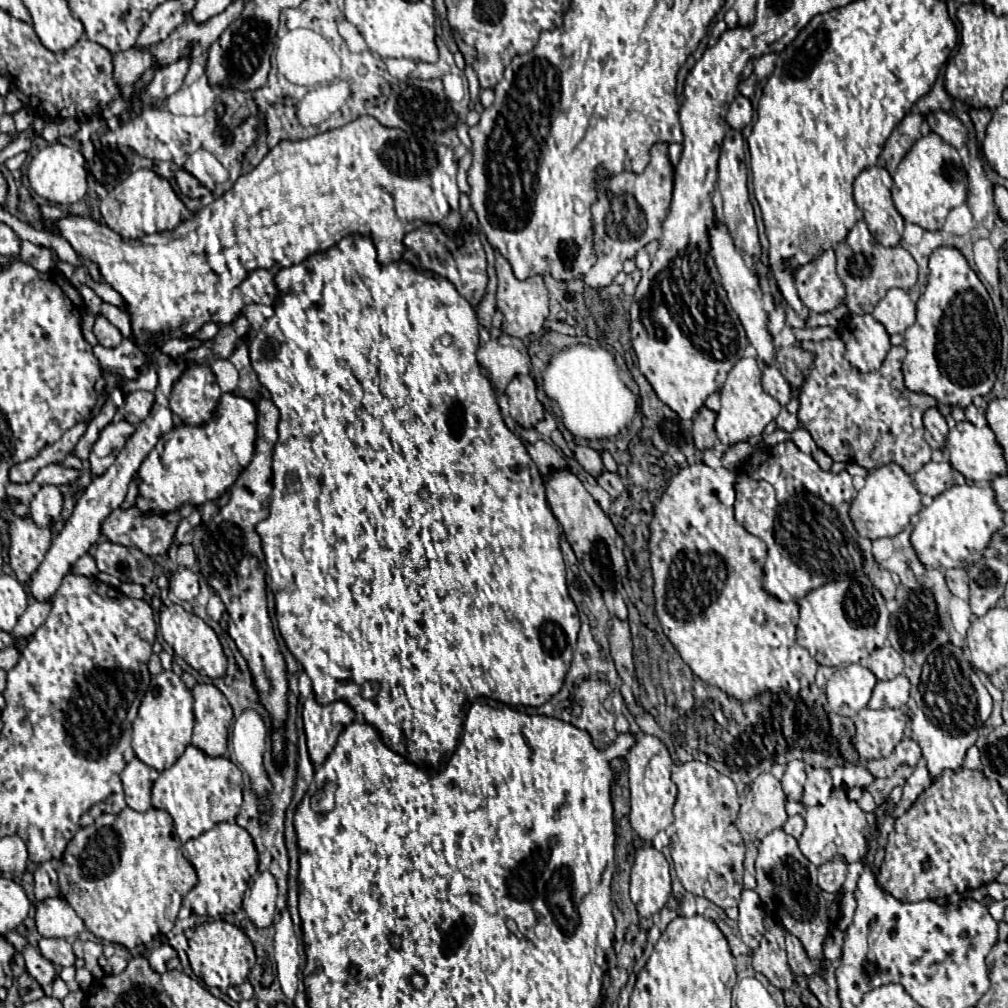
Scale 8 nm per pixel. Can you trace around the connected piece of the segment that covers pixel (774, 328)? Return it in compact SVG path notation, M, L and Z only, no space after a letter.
M775 302L775 310L769 316L769 332L775 336L785 326L785 308L781 302Z

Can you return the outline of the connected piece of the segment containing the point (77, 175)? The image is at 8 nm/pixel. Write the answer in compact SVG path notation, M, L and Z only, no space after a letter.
M59 142L49 144L47 148L39 150L27 168L27 178L31 188L45 200L61 206L69 206L73 202L79 202L87 192L87 170L85 170L85 158L79 150L73 150L69 146L63 146Z

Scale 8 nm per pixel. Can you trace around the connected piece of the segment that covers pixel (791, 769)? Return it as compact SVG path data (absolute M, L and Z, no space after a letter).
M791 760L787 764L783 778L781 778L783 792L787 794L787 798L799 800L803 794L803 782L805 782L805 762L803 760Z

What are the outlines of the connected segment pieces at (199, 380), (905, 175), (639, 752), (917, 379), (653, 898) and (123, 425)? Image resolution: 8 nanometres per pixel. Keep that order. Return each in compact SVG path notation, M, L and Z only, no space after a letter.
M208 365L187 366L173 384L169 408L185 424L199 426L207 422L221 398L221 390Z
M935 132L915 142L915 146L897 166L893 182L897 188L891 188L891 194L897 212L905 222L917 224L929 232L941 230L949 210L961 206L967 200L967 174L961 164L959 152Z
M643 734L629 750L629 786L631 786L631 826L641 840L651 842L653 836L673 822L673 804L677 798L677 786L671 780L671 754L667 746L657 738Z
M941 246L929 258L929 282L921 298L917 300L917 322L905 332L905 348L907 356L903 360L903 376L905 386L919 394L929 394L941 404L967 408L975 396L987 396L995 382L995 356L997 346L1001 342L999 324L995 318L993 302L977 278L977 274L969 268L963 254L955 248Z
M639 848L631 868L631 900L639 916L651 918L671 895L670 866L661 850Z
M125 420L109 424L109 426L105 426L105 430L101 430L101 436L93 444L93 450L91 450L91 456L89 456L93 476L103 474L115 462L117 454L123 450L127 438L133 432L135 432L135 426L131 426Z

